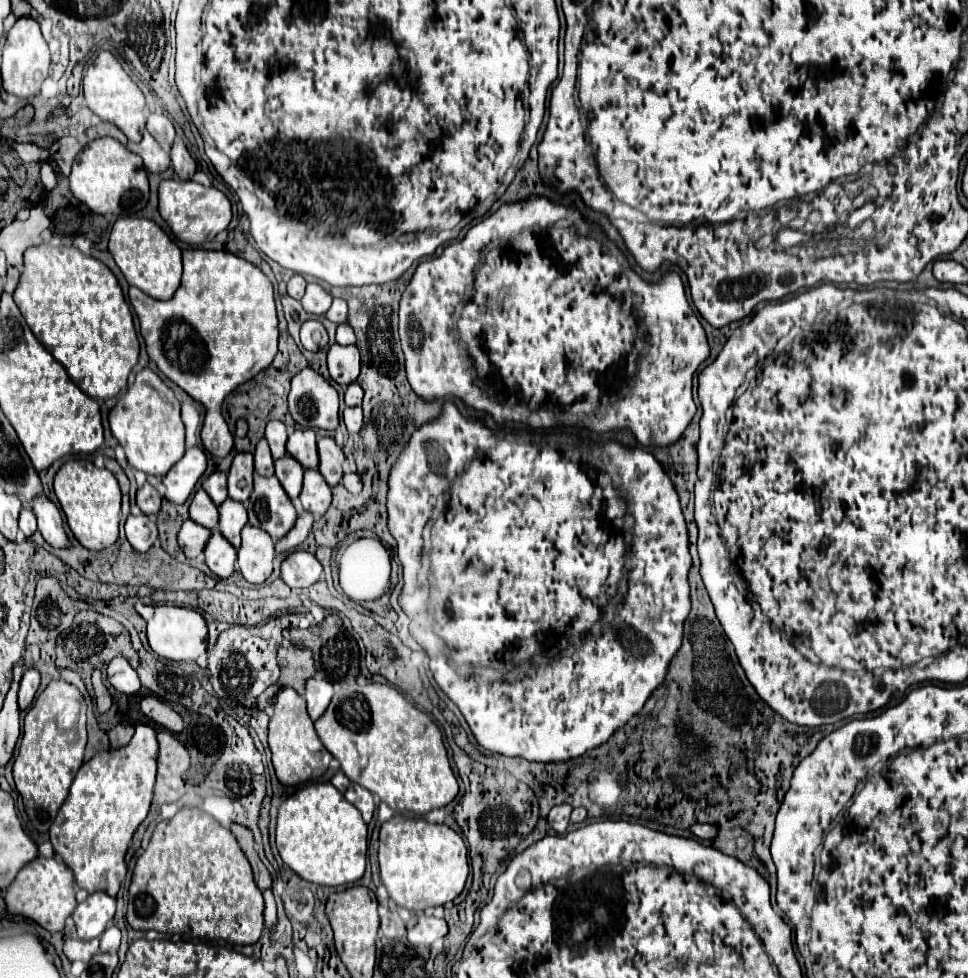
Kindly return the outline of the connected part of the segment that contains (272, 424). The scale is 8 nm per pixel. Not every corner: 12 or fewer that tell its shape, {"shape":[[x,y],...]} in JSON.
{"shape":[[269,421],[265,439],[273,459],[287,453],[287,429],[281,421]]}

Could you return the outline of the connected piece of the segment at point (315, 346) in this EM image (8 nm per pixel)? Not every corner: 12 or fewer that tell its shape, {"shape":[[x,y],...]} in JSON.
{"shape":[[309,319],[301,327],[301,343],[307,351],[327,345],[323,323]]}

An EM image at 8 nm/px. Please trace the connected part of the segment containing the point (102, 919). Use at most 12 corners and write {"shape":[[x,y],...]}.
{"shape":[[93,893],[73,911],[79,939],[95,939],[115,915],[115,899]]}

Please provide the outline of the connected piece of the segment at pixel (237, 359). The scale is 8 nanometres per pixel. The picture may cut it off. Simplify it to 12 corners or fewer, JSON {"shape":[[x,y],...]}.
{"shape":[[185,249],[169,301],[129,301],[159,371],[205,407],[205,449],[221,415],[267,369],[273,285],[227,251]]}

